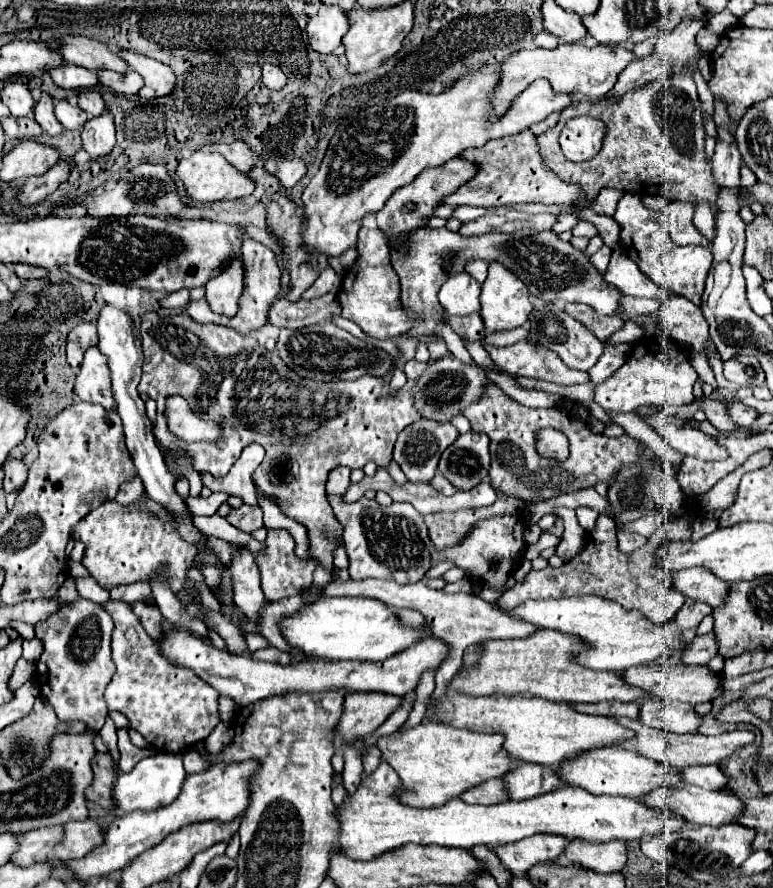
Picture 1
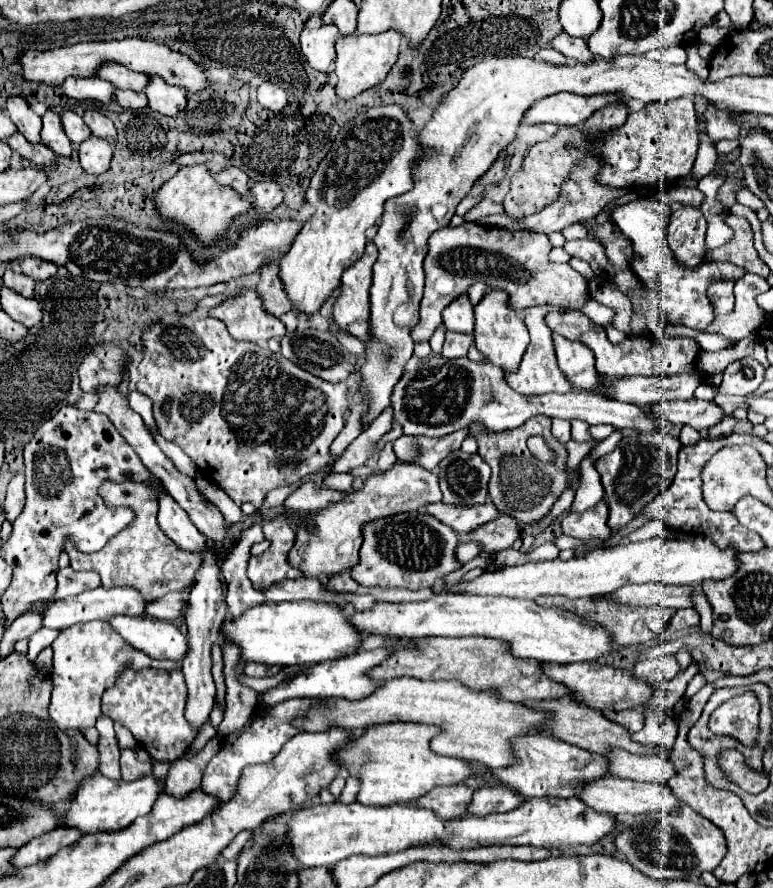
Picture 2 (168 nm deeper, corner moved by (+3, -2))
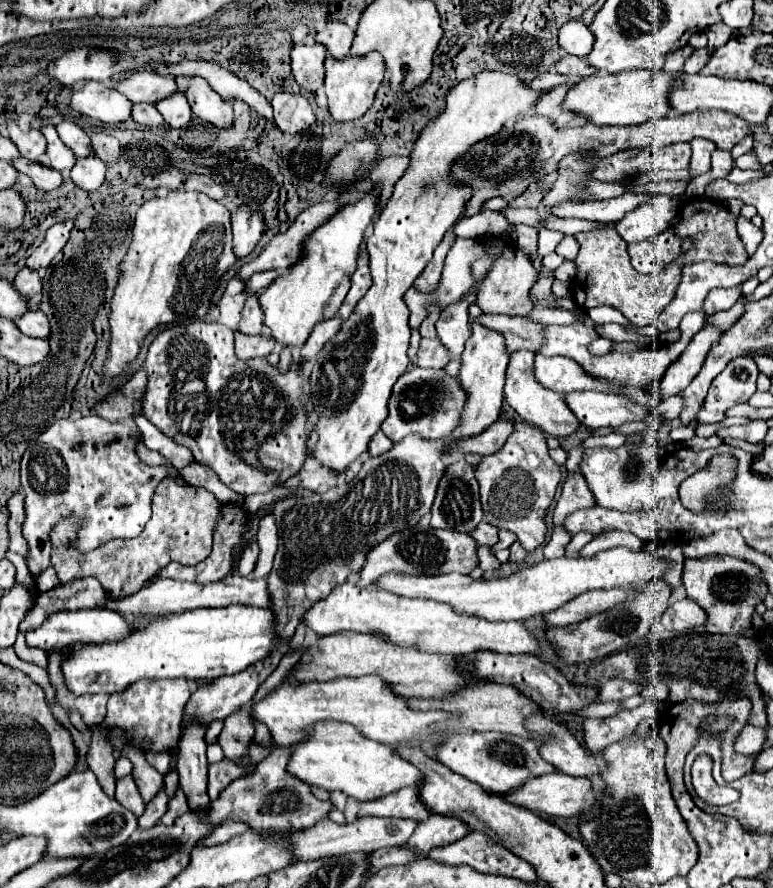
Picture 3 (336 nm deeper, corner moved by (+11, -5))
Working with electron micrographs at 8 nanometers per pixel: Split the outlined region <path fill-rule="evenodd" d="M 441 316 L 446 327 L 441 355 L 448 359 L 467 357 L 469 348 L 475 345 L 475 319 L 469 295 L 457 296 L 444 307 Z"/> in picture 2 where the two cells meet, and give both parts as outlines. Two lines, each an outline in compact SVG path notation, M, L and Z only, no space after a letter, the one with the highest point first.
M469 295L457 296L450 305L446 305L442 311L443 326L453 332L473 334L475 319L473 305Z
M446 329L441 355L448 359L467 357L472 345L475 345L473 334L458 333Z

